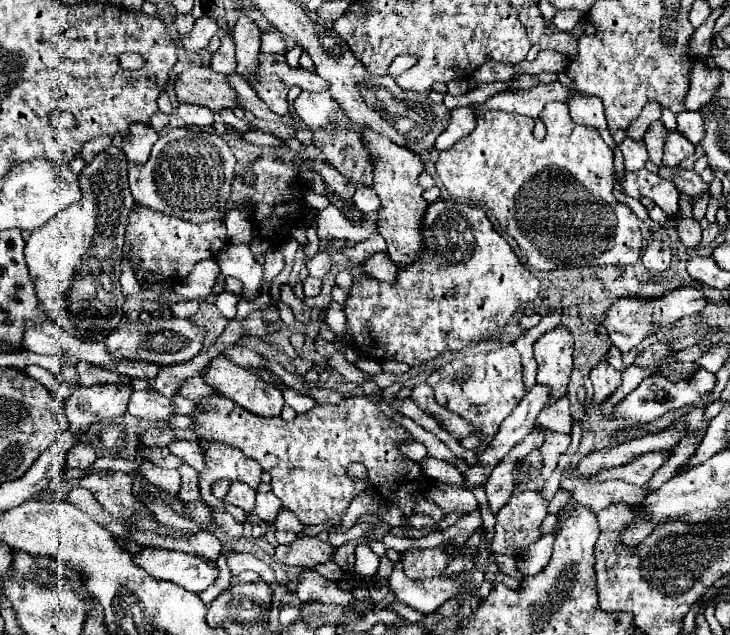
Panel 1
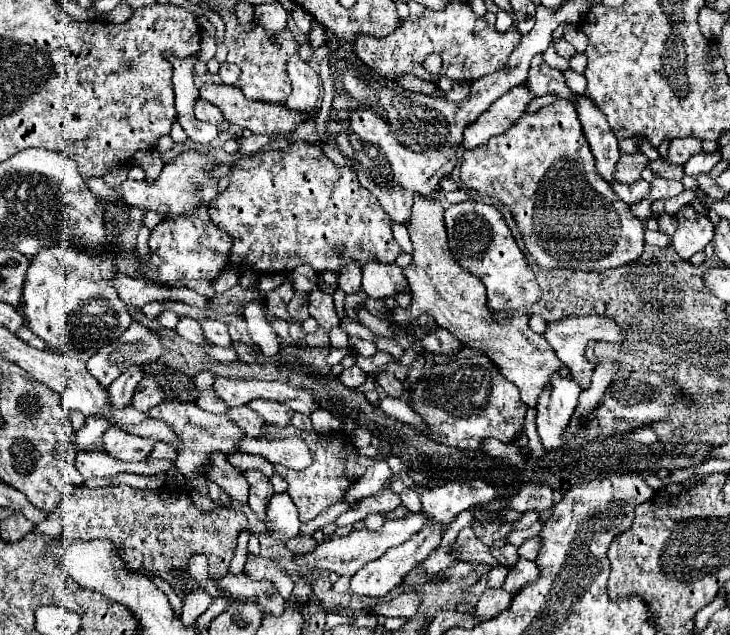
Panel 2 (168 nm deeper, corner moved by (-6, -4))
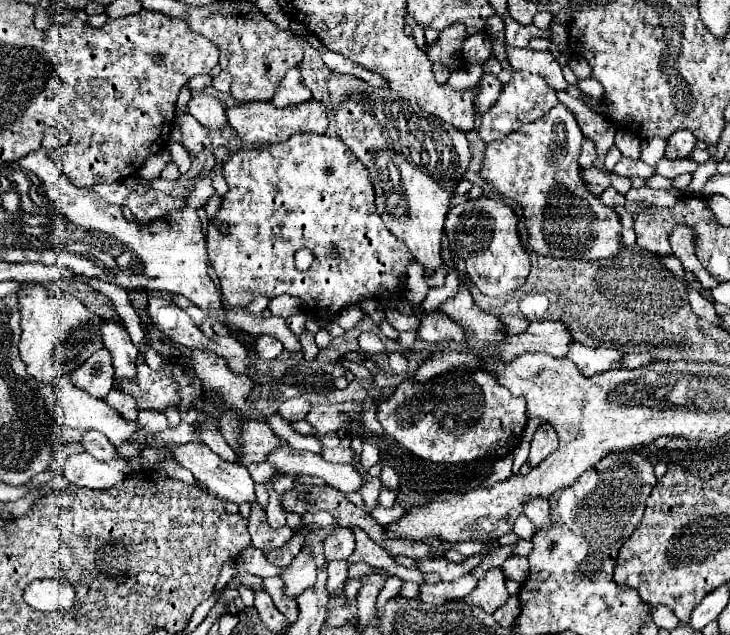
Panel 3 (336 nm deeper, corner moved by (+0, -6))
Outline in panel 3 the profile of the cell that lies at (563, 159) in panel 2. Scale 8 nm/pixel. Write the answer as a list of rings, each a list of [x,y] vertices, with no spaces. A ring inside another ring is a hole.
[[[556,104],[542,118],[488,144],[480,176],[522,208],[528,244],[536,254],[586,262],[612,260],[620,252],[622,222],[614,208],[604,206],[600,196],[594,196],[582,180],[578,164],[582,140],[572,112]]]

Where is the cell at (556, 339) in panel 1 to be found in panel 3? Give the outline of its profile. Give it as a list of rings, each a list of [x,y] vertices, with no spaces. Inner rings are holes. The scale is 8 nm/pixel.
[[[542,424],[532,438],[532,448],[530,448],[530,456],[528,456],[530,466],[536,466],[538,462],[548,458],[556,450],[558,450],[558,436],[556,436],[554,428],[548,424]]]

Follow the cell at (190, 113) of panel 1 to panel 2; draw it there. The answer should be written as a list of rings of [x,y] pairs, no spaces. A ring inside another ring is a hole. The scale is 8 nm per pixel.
[[[202,98],[196,102],[194,112],[196,112],[196,118],[202,120],[202,122],[210,122],[210,124],[214,124],[214,126],[220,126],[220,124],[224,122],[224,116],[222,116],[222,112],[218,110],[218,106],[214,106],[214,104],[210,104],[210,102],[202,100]]]

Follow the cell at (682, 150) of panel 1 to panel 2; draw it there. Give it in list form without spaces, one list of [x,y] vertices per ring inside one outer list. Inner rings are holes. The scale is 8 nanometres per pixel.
[[[686,136],[686,138],[674,138],[670,142],[670,150],[668,150],[668,162],[670,164],[684,164],[690,156],[702,152],[702,140],[694,138],[694,136]]]

